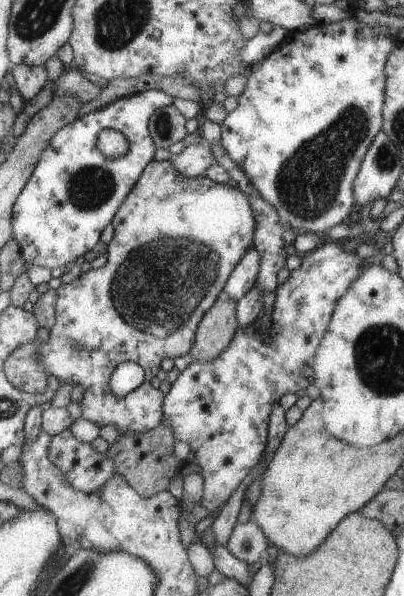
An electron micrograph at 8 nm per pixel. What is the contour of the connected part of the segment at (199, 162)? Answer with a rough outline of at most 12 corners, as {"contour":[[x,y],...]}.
{"contour":[[205,141],[170,158],[187,178],[200,177],[214,163]]}

